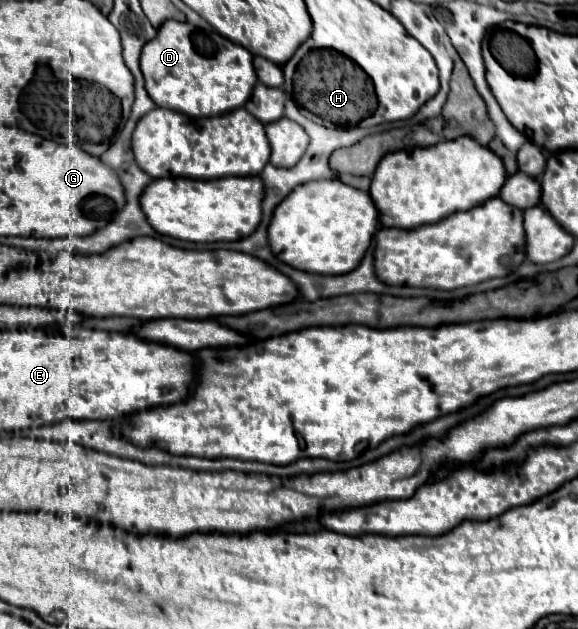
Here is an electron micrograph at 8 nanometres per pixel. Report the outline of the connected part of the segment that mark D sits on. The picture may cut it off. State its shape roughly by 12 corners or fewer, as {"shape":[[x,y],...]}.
{"shape":[[168,20],[140,68],[154,104],[190,118],[242,108],[252,54]]}

